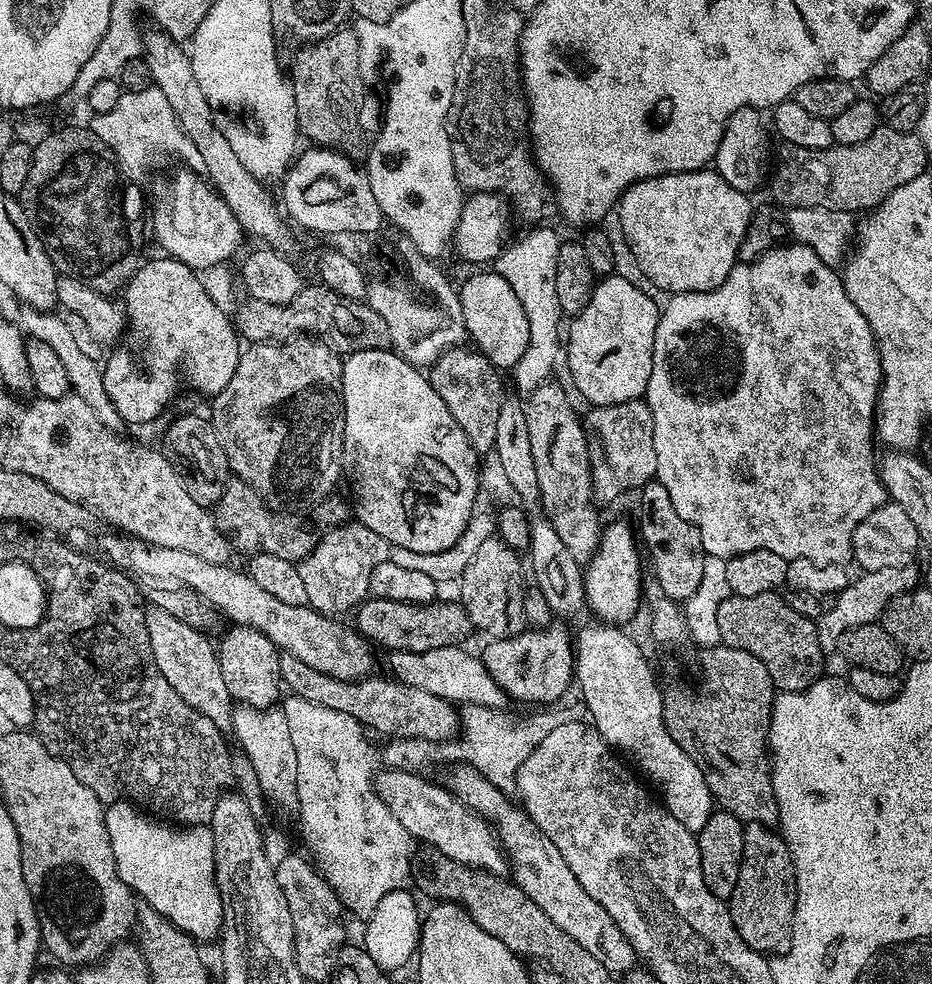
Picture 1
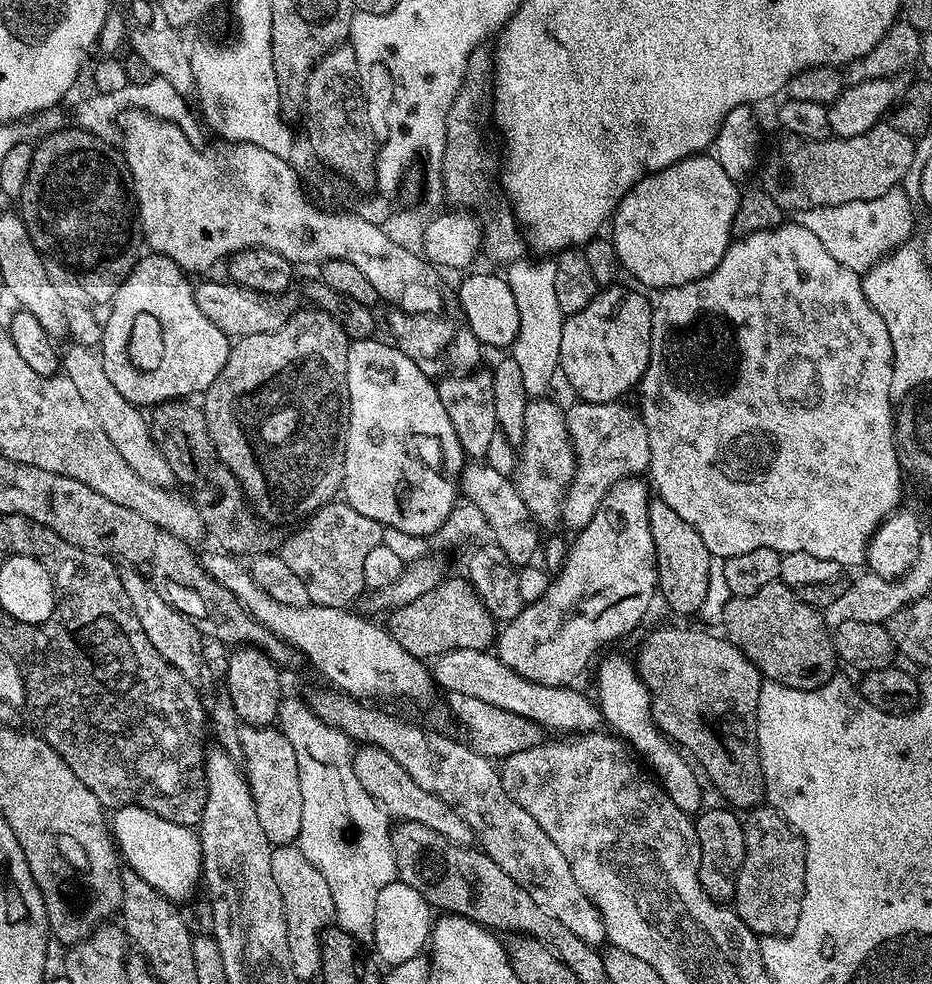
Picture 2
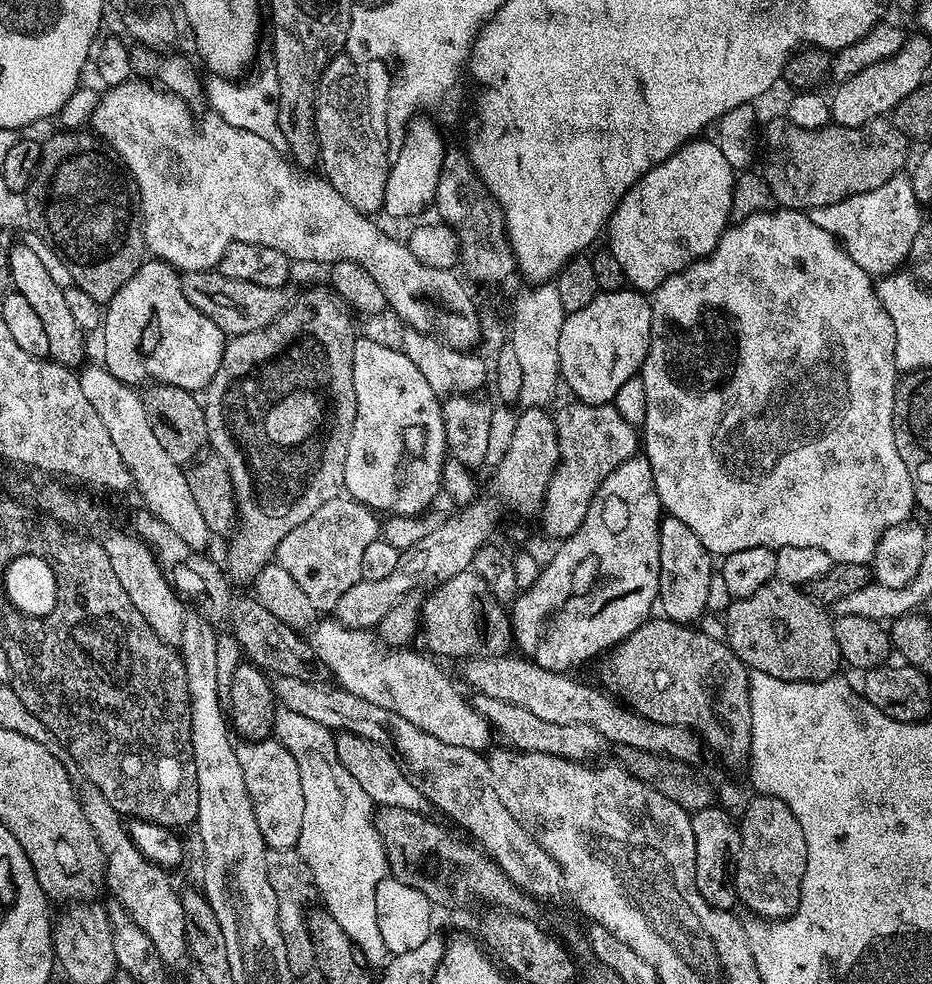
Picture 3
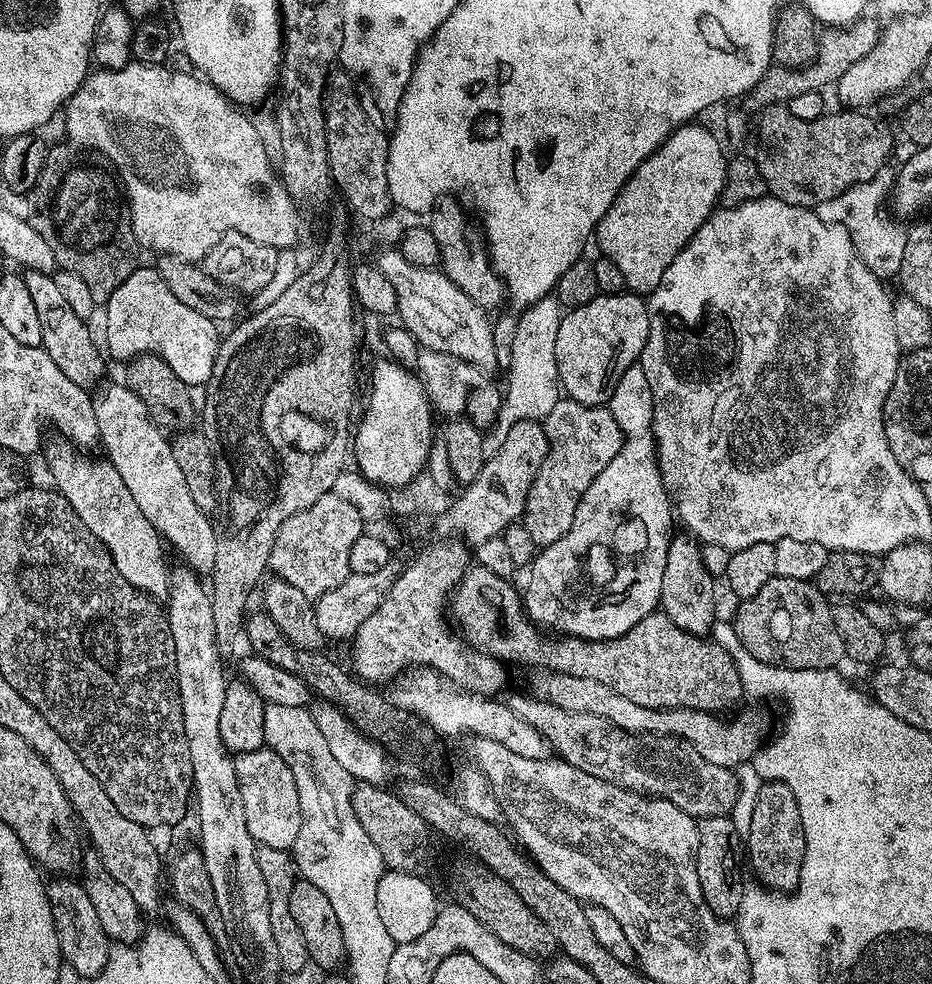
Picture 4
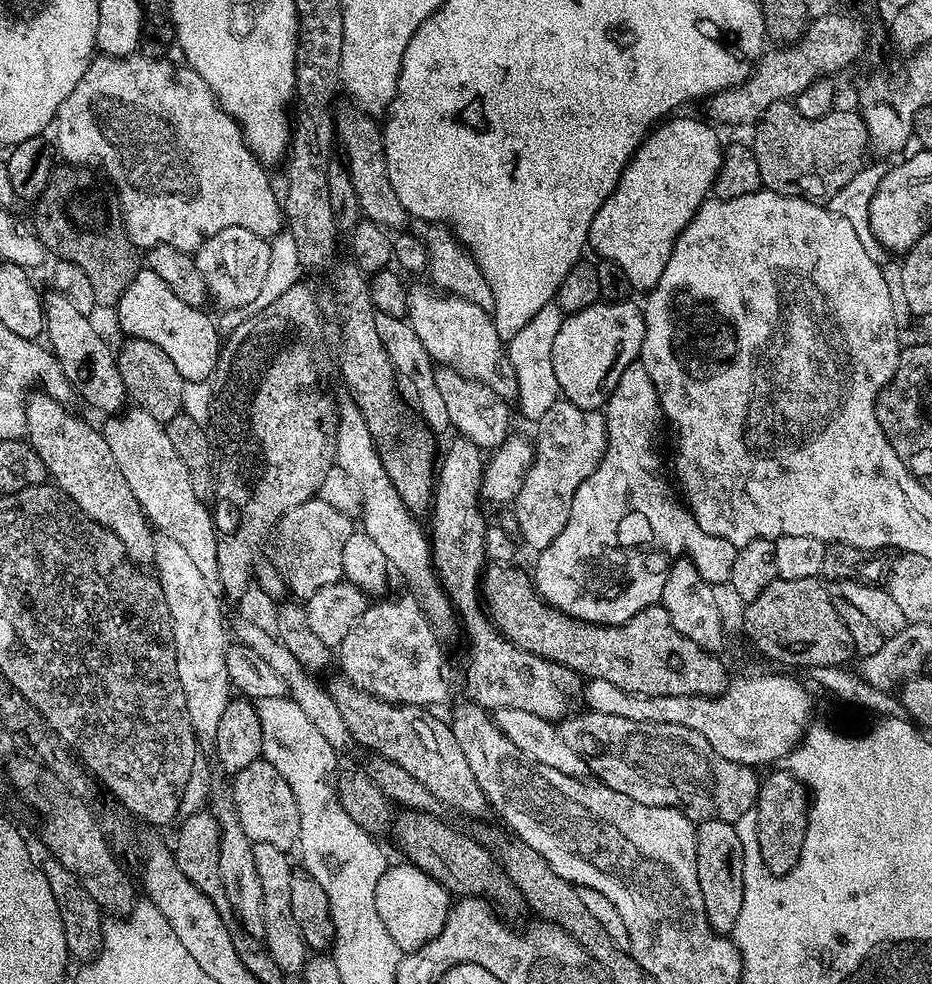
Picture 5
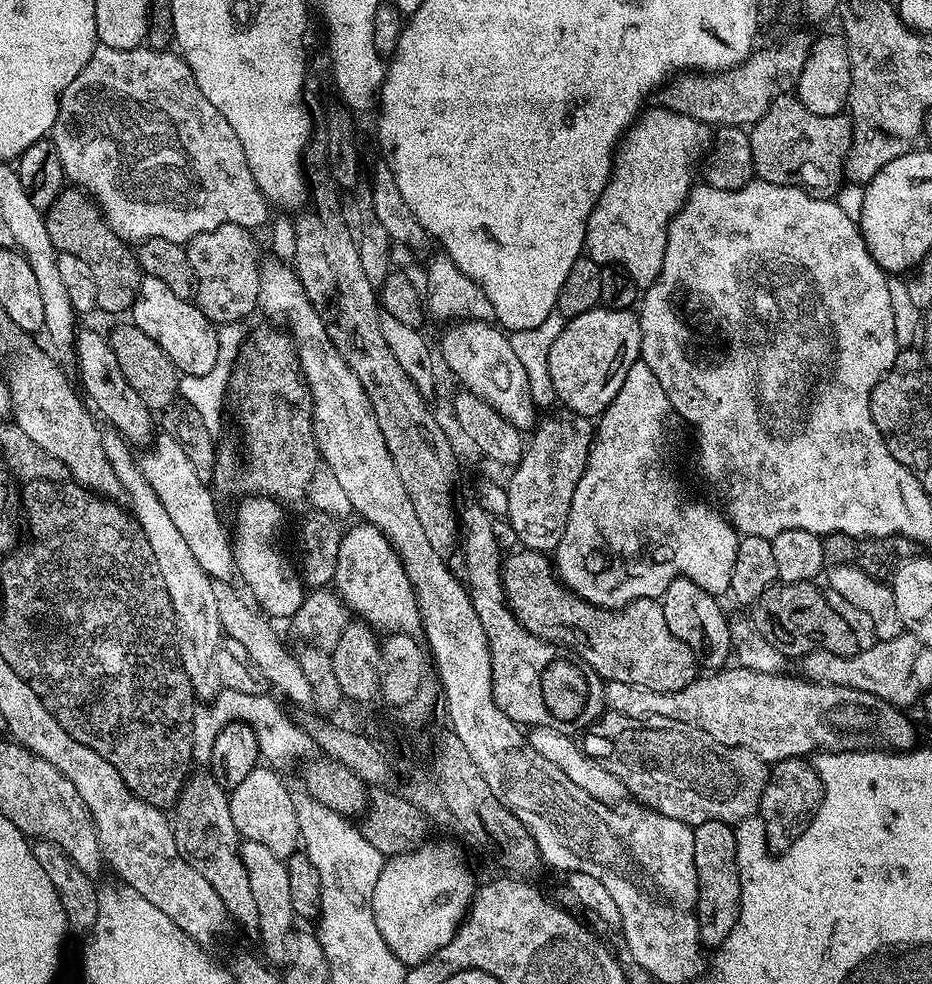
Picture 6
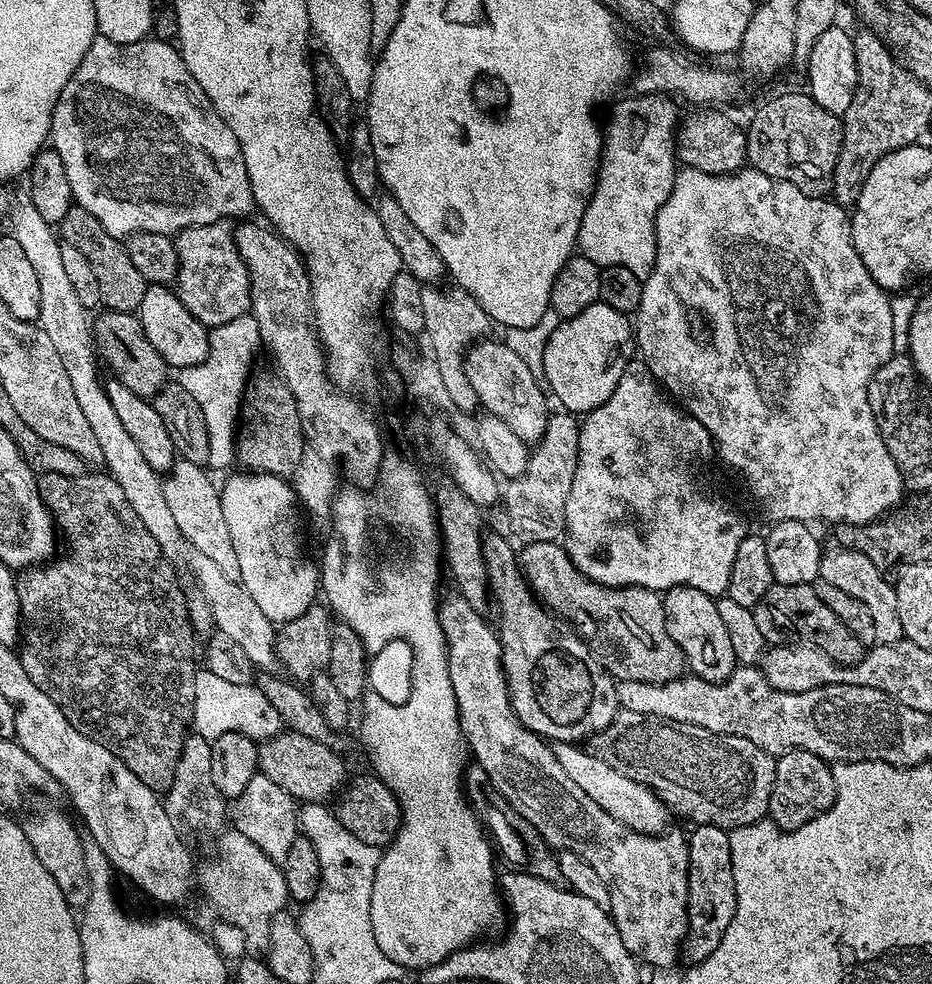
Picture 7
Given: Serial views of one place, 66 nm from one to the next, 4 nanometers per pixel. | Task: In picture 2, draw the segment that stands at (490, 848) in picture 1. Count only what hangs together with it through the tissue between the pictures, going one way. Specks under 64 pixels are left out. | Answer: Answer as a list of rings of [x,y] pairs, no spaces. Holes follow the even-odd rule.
[[[372,744],[357,747],[352,765],[354,774],[358,774],[358,782],[362,782],[362,790],[366,790],[366,794],[370,794],[370,798],[374,798],[389,817],[397,821],[422,822],[422,826],[430,826],[430,830],[436,830],[438,834],[442,834],[442,838],[455,844],[468,846],[473,843],[470,826],[466,826],[466,822],[458,818],[456,811],[446,802],[442,802],[442,798],[422,790],[422,786],[418,786],[418,782],[414,782],[414,778],[410,778],[410,774],[406,774],[406,770],[402,770],[402,766],[398,766],[398,762],[390,758],[390,754],[386,754],[386,750]]]

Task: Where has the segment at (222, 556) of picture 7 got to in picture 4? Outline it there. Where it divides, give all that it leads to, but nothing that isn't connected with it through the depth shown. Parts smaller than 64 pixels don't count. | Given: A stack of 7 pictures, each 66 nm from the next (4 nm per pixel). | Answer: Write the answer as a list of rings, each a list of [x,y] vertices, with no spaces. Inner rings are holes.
[[[127,383],[112,384],[109,388],[100,386],[95,389],[92,396],[94,406],[94,418],[98,418],[98,430],[100,431],[99,443],[104,444],[106,459],[122,474],[122,482],[126,482],[126,487],[138,502],[142,509],[142,514],[150,518],[150,522],[160,531],[161,537],[169,545],[172,544],[184,555],[183,560],[187,567],[197,574],[210,574],[214,570],[214,550],[216,549],[217,529],[212,528],[209,513],[198,510],[194,497],[190,495],[190,489],[186,486],[186,478],[178,466],[178,462],[172,453],[172,446],[169,437],[160,429],[152,419],[148,417],[146,406],[138,394],[134,394],[128,389]]]

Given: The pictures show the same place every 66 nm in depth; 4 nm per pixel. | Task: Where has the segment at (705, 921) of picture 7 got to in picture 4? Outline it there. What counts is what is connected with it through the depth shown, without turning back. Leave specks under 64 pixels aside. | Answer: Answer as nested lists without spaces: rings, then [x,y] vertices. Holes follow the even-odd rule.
[[[731,815],[706,816],[698,823],[698,850],[696,851],[696,869],[698,882],[702,886],[702,898],[706,898],[706,906],[714,910],[714,914],[721,918],[735,917],[738,906],[746,894],[744,888],[744,872],[746,873],[746,852],[742,847],[742,832],[736,829]]]

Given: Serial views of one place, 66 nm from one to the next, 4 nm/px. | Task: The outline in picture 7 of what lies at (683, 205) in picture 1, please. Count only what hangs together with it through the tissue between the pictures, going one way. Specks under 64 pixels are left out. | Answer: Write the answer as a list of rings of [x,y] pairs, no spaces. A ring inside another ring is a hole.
[[[632,94],[629,100],[618,100],[611,105],[611,108],[613,107],[612,113],[609,114],[608,124],[606,120],[606,127],[603,129],[604,149],[600,155],[600,172],[596,175],[596,189],[586,206],[586,214],[582,214],[582,222],[580,223],[576,242],[579,255],[590,258],[590,262],[594,262],[601,269],[609,268],[610,266],[626,266],[626,270],[631,270],[639,280],[644,281],[650,274],[650,270],[654,270],[654,266],[656,265],[656,215],[658,214],[658,210],[662,210],[662,202],[666,202],[666,198],[670,198],[670,190],[676,181],[678,171],[676,129],[682,119],[682,112],[676,109],[678,104],[673,97],[663,94]]]

